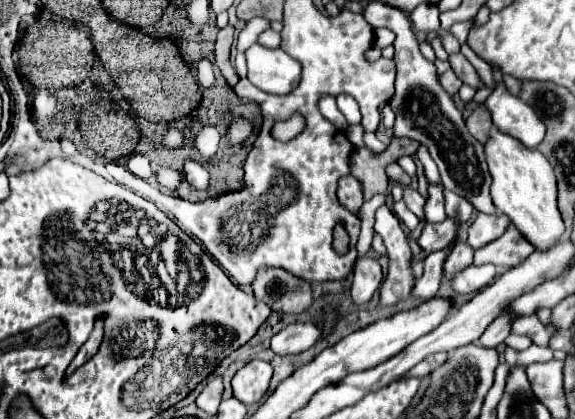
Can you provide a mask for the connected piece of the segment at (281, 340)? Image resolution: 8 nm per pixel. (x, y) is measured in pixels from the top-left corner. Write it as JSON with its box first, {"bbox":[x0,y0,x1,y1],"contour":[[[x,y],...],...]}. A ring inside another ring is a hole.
{"bbox":[272,324,320,356],"contour":[[[288,324],[284,330],[272,336],[272,352],[286,356],[286,354],[300,354],[308,350],[320,336],[316,324]]]}

